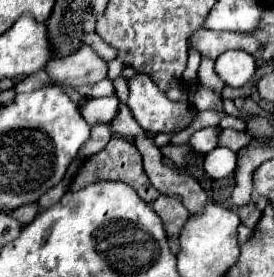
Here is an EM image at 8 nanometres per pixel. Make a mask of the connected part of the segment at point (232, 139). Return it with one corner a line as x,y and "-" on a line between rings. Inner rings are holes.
224,130
220,134
220,138
218,138
218,146
226,146
232,152
238,152
248,142
250,142
250,136
246,132
238,132
238,130

